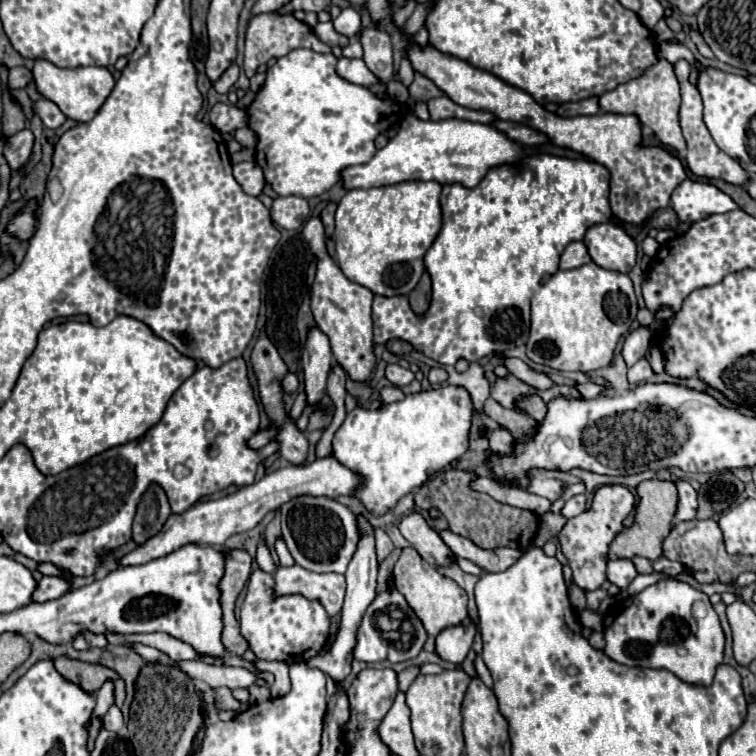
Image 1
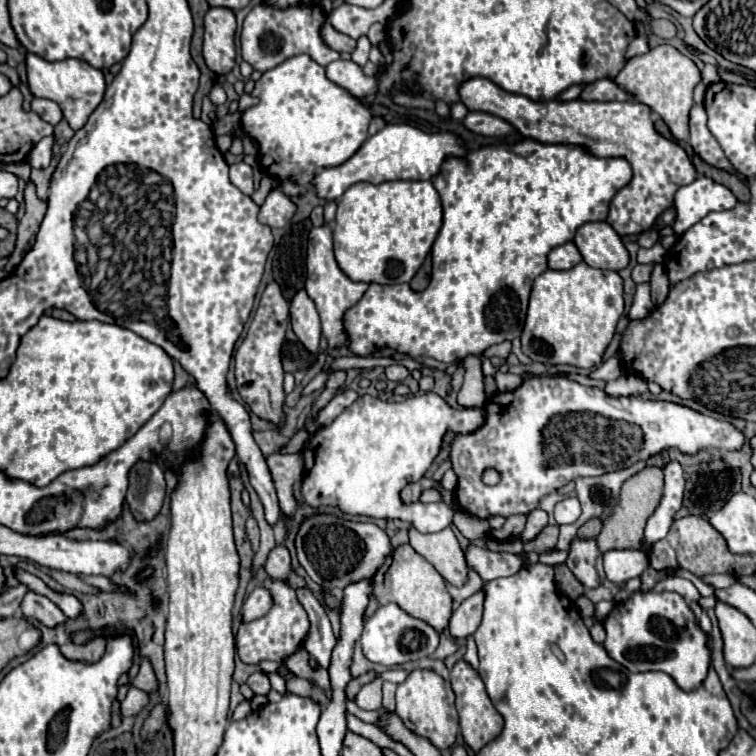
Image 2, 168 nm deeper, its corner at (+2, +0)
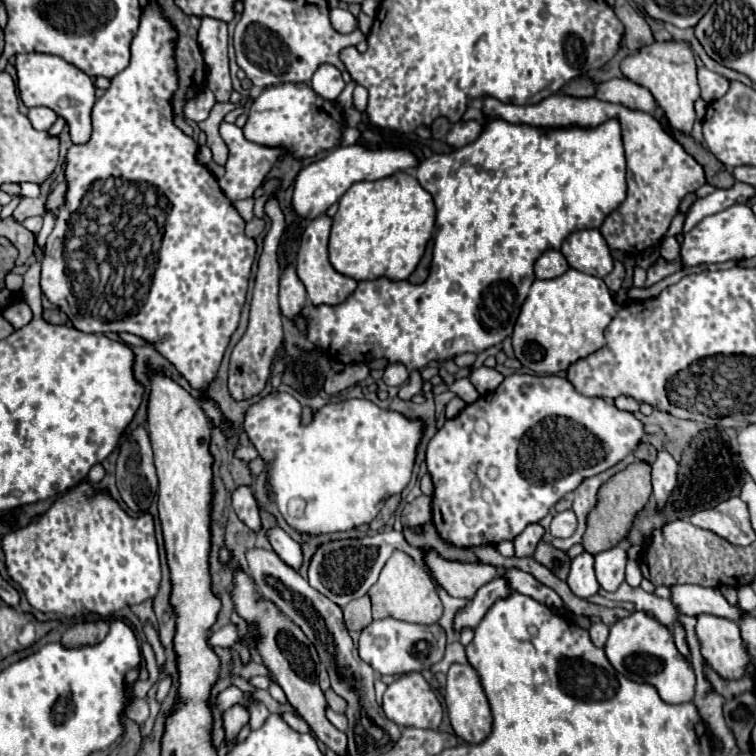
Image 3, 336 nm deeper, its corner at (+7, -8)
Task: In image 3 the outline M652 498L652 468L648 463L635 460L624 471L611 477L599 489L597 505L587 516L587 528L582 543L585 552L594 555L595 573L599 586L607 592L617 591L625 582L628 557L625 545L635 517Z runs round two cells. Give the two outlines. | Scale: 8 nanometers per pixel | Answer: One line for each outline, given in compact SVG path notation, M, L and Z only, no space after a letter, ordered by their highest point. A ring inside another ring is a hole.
M635 460L624 471L611 477L599 489L597 505L587 516L587 528L582 543L585 552L597 555L617 547L627 545L627 537L633 527L635 517L652 498L652 468L648 463Z
M617 545L594 555L595 573L599 586L607 592L617 591L625 582L628 557L625 546Z

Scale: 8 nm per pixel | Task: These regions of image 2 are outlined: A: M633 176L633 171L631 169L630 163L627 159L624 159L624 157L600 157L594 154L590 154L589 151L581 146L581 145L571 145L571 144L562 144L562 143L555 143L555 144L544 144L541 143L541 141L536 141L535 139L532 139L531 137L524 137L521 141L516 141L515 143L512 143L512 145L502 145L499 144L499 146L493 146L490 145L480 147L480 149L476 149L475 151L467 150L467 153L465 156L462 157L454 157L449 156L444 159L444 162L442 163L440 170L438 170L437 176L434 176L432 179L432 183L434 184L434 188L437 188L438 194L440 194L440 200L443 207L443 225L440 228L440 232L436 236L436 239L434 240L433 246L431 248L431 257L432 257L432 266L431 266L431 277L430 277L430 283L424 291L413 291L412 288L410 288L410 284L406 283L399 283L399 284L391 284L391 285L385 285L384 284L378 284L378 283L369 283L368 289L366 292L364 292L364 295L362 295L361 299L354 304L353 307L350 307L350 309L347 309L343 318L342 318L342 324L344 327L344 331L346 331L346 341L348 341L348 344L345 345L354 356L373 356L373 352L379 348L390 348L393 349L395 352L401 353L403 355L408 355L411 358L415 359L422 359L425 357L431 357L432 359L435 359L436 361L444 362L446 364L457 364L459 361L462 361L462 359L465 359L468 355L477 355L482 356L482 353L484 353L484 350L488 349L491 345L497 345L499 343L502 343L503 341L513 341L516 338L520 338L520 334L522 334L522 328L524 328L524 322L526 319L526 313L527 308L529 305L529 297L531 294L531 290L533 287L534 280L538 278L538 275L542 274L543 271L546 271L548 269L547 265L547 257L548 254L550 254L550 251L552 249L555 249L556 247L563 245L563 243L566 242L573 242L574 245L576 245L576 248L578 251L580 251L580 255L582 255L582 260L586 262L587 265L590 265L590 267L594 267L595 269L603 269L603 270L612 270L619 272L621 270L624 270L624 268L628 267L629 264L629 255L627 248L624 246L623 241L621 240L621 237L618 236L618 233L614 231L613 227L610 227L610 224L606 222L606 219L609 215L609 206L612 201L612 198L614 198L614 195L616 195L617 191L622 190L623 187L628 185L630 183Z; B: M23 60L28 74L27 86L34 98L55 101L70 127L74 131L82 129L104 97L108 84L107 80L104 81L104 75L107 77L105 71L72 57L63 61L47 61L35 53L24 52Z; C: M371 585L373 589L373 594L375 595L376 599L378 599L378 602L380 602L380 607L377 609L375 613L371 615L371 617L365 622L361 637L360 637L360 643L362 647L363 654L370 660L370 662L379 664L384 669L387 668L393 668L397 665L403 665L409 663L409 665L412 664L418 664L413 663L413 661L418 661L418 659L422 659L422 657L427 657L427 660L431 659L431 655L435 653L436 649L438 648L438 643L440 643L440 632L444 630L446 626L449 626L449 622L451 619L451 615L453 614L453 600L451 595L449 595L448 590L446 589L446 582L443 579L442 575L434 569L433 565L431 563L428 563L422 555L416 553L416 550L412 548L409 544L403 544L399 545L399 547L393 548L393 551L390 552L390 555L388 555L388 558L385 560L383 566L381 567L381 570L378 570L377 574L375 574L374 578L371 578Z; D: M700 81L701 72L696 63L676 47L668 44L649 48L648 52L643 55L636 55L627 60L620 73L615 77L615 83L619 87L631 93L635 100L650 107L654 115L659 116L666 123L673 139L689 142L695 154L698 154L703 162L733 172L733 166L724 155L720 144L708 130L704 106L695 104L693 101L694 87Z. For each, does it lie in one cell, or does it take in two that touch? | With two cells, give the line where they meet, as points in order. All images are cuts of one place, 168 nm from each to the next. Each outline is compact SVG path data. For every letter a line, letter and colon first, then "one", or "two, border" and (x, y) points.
A: two, border (605, 221), (584, 222), (573, 234), (573, 241)
B: one
C: two, border (380, 606), (387, 602), (395, 602), (409, 614), (421, 618), (439, 632)
D: two, border (695, 104), (689, 111), (689, 141)

